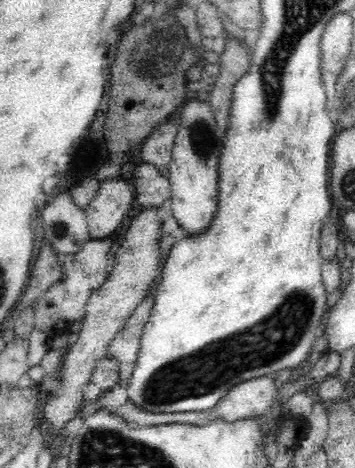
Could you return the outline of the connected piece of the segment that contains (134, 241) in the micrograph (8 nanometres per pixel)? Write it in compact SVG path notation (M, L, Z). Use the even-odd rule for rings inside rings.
M144 208L144 212L134 216L134 220L130 222L130 226L126 228L126 232L122 236L120 250L112 256L110 276L106 278L102 288L90 296L90 300L86 304L86 316L84 316L80 338L70 346L70 350L64 358L62 384L58 390L54 390L48 396L46 408L42 414L42 416L46 416L46 424L48 424L48 430L52 436L58 436L68 420L84 414L80 410L82 402L84 402L84 384L92 382L98 360L108 354L108 348L110 348L114 336L126 326L132 312L148 298L148 294L152 294L154 284L160 278L160 270L162 270L164 262L160 260L162 252L160 252L158 244L162 240L164 228L160 224L158 212L160 212L160 208Z

